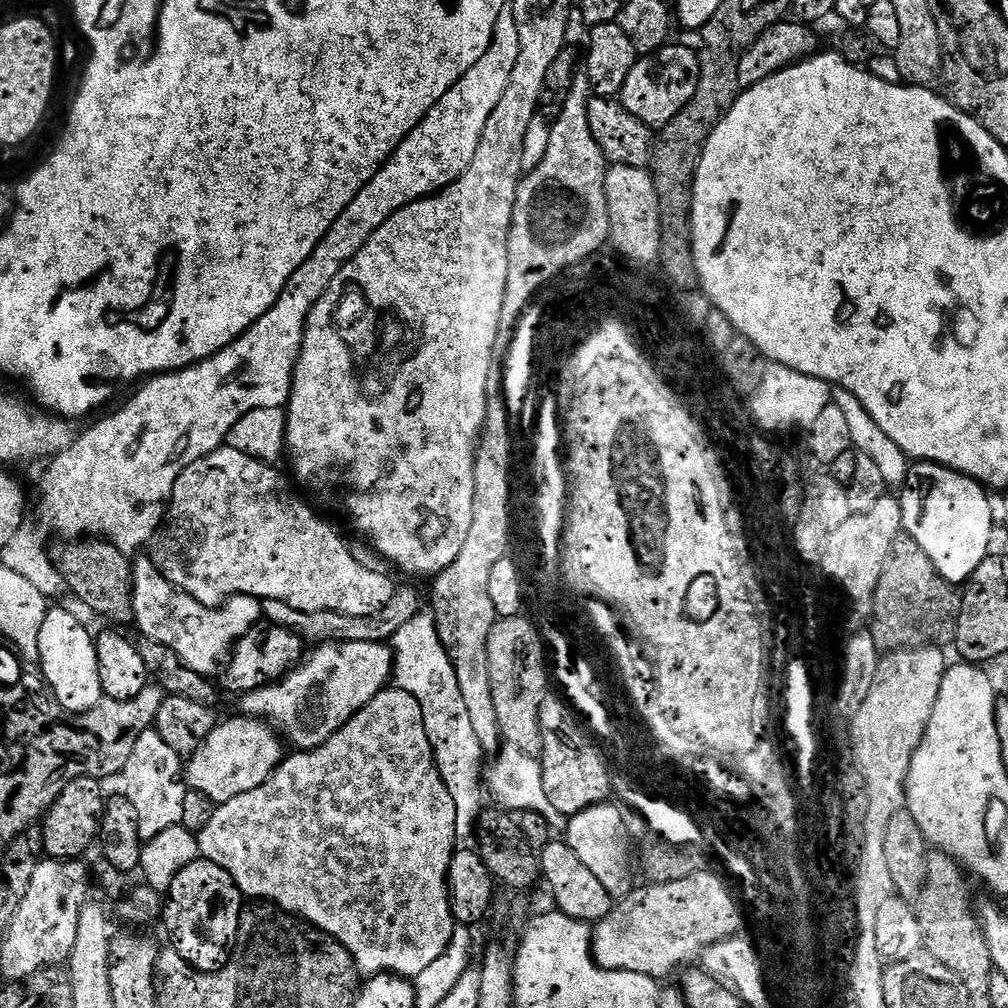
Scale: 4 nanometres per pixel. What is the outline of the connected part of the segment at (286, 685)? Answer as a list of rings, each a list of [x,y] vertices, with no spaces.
[[[346,642],[313,647],[304,659],[274,684],[243,693],[239,711],[253,720],[270,722],[293,749],[309,752],[354,718],[392,680],[392,650],[387,643]]]

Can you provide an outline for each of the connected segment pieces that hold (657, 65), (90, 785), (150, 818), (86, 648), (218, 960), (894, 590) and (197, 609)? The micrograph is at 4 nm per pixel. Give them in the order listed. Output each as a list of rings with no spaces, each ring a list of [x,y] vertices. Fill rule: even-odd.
[[[669,42],[650,56],[640,56],[626,86],[622,86],[619,101],[634,116],[653,130],[659,130],[684,109],[686,102],[694,98],[700,77],[700,58],[697,49],[684,44]]]
[[[89,776],[74,778],[58,794],[58,798],[49,807],[42,817],[42,831],[44,843],[42,852],[50,860],[80,860],[83,852],[88,847],[97,843],[100,835],[100,823],[104,813],[106,795],[104,796],[105,785],[101,781]]]
[[[154,730],[144,732],[142,738],[138,738],[134,751],[130,753],[130,762],[126,762],[124,767],[123,780],[122,795],[130,798],[130,803],[138,814],[138,834],[141,841],[158,838],[158,834],[170,830],[170,826],[185,819],[184,803],[190,792],[182,779],[182,757],[170,750],[170,746],[166,746],[166,742],[162,742],[162,738]]]
[[[56,606],[49,607],[42,622],[42,630],[38,634],[38,650],[38,664],[39,667],[44,667],[44,676],[52,687],[51,695],[65,712],[88,712],[91,708],[97,708],[100,701],[105,699],[98,670],[96,641],[93,633],[88,633],[87,626],[74,613]]]
[[[203,858],[190,862],[190,866],[174,878],[162,908],[162,924],[176,939],[171,941],[170,947],[200,972],[216,972],[224,968],[238,934],[242,911],[240,900],[240,887],[226,870],[222,870],[222,866]]]
[[[902,534],[894,542],[890,558],[878,580],[878,590],[874,594],[874,606],[870,617],[870,631],[876,647],[881,653],[898,652],[944,646],[955,637],[960,617],[961,593],[938,574],[934,562],[914,542],[914,538]]]
[[[151,558],[136,560],[132,565],[132,615],[135,627],[140,627],[140,636],[153,640],[155,644],[161,644],[172,648],[178,658],[182,658],[184,665],[198,674],[212,678],[221,671],[222,665],[227,661],[236,643],[254,627],[261,623],[262,604],[255,596],[231,596],[226,603],[219,608],[207,608],[202,606],[194,598],[190,598],[185,592],[180,592],[154,566]]]

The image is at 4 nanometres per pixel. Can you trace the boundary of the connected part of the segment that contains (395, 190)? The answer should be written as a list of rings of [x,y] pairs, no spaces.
[[[506,7],[502,14],[498,14],[486,54],[482,54],[482,58],[474,62],[464,77],[428,111],[426,118],[400,143],[379,174],[356,195],[346,210],[342,210],[322,242],[318,242],[314,254],[310,254],[310,258],[306,258],[306,262],[294,270],[278,302],[274,302],[274,306],[270,306],[270,310],[266,310],[266,314],[262,314],[262,318],[258,318],[258,322],[254,322],[246,334],[200,364],[191,364],[179,372],[151,377],[143,385],[145,388],[125,408],[118,409],[106,420],[98,421],[82,436],[77,435],[70,447],[62,450],[62,454],[51,457],[47,465],[49,468],[44,472],[44,481],[40,484],[40,508],[44,511],[45,526],[65,536],[68,542],[95,534],[118,546],[118,550],[126,554],[138,551],[144,543],[145,547],[164,522],[168,499],[172,497],[174,482],[178,482],[182,470],[221,447],[227,441],[230,430],[234,430],[234,422],[250,414],[250,410],[274,410],[287,405],[308,315],[318,298],[326,294],[330,282],[338,278],[338,270],[342,270],[342,266],[346,266],[346,262],[350,262],[350,258],[354,258],[354,254],[366,246],[370,234],[374,234],[374,230],[378,230],[386,218],[407,204],[444,191],[468,169],[478,150],[482,130],[486,130],[486,118],[490,118],[494,106],[498,106],[498,101],[502,99],[506,82],[510,82],[510,70],[514,70],[514,62],[518,62],[518,26],[514,22],[511,7]]]

